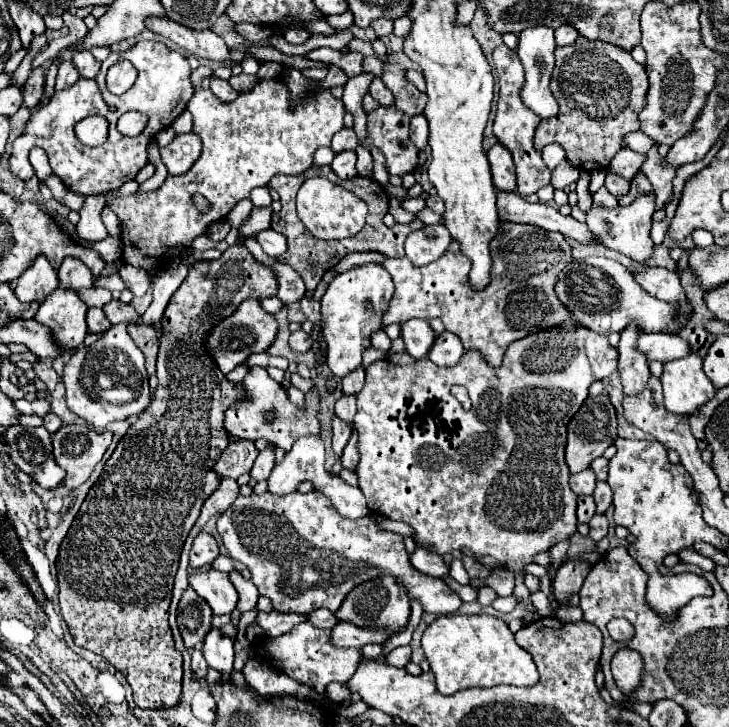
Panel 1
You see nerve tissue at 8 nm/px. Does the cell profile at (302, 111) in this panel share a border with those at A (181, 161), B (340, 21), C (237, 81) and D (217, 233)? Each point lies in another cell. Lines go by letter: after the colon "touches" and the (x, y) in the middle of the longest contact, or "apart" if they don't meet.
A: touches (196, 159)
B: apart
C: touches (250, 89)
D: touches (214, 222)

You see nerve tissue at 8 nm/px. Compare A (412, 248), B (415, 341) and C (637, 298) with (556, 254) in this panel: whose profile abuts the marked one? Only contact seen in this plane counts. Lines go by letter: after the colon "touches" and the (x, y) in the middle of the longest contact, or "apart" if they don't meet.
A: touches (440, 256)
B: touches (414, 318)
C: touches (557, 295)

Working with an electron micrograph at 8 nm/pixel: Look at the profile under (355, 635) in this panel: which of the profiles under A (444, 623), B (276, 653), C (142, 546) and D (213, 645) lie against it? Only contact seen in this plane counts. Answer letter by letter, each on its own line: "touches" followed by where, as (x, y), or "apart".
A: apart
B: touches (339, 646)
C: apart
D: apart

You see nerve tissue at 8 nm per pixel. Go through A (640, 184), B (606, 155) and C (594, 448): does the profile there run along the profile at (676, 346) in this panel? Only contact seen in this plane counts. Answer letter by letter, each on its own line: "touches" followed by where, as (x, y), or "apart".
A: apart
B: apart
C: apart

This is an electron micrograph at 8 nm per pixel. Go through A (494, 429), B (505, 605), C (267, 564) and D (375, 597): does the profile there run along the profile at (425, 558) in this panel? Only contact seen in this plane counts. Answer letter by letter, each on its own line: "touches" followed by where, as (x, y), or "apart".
A: touches (430, 550)
B: apart
C: touches (420, 571)
D: apart

